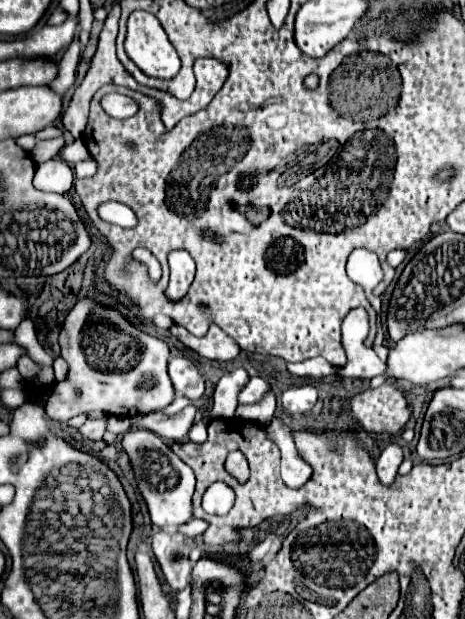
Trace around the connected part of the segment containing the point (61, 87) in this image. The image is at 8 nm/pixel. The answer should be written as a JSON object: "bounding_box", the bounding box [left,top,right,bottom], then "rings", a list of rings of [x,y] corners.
{"bounding_box":[48,33,80,95],"rings":[[[76,33],[74,43],[66,49],[64,57],[58,63],[56,79],[48,87],[52,87],[58,95],[64,95],[70,89],[70,85],[74,83],[74,71],[76,71],[78,61],[80,61],[80,43],[78,43],[78,33]]]}

